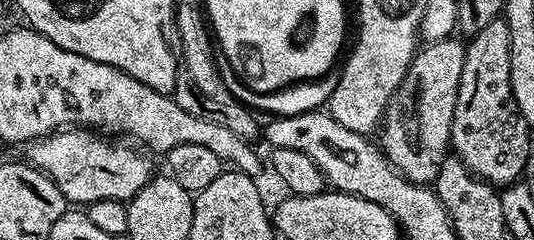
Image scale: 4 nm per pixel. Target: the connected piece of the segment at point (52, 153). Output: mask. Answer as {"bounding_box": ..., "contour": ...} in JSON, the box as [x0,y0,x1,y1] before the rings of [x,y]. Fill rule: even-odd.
{"bounding_box":[23,126,155,206],"contour":[[[73,126],[29,141],[24,145],[23,156],[34,168],[47,174],[55,186],[59,186],[70,205],[88,206],[104,200],[128,202],[154,175],[155,169],[149,165],[150,157],[144,151],[128,146],[133,147],[113,138],[106,139],[96,131]]]}

